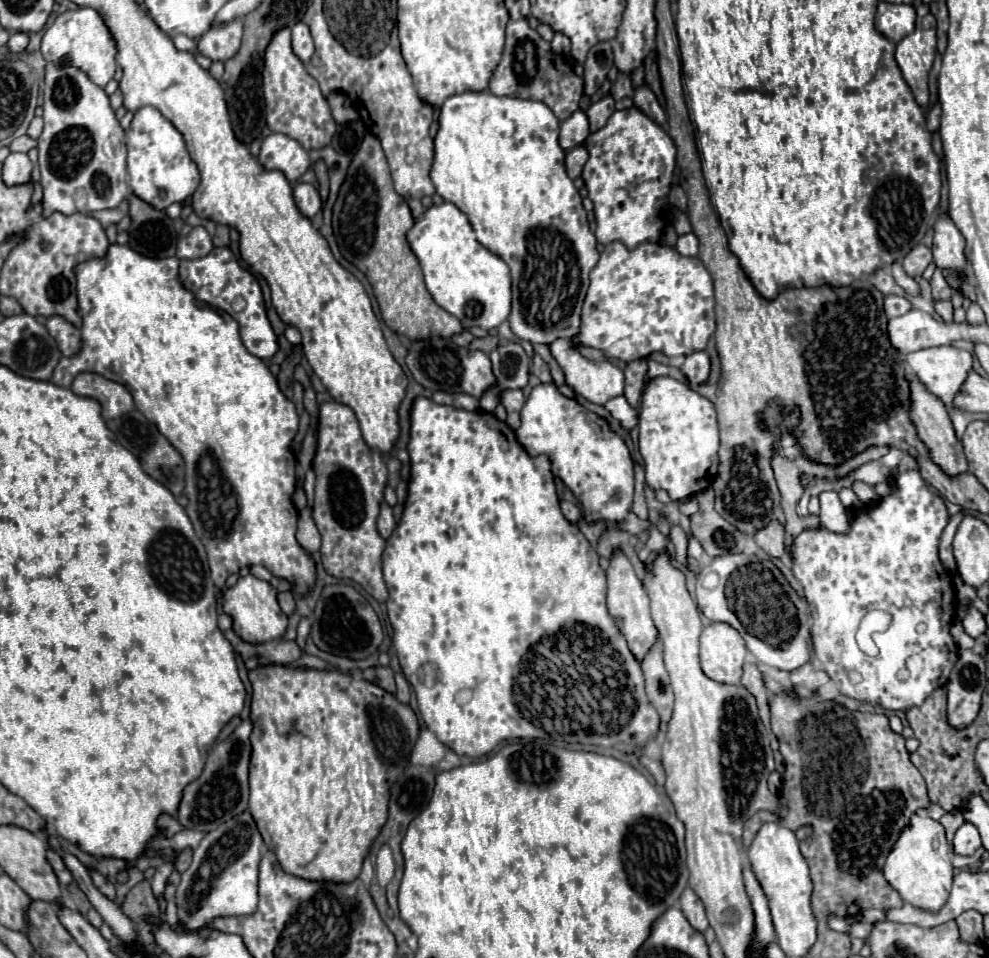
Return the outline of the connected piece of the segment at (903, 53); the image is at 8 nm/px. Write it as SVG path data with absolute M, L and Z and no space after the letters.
M919 16L915 30L897 44L897 64L919 106L929 106L929 70L935 58L935 18Z

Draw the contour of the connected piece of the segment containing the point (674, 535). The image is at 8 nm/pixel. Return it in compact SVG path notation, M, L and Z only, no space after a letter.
M679 526L671 528L671 542L675 546L675 560L681 568L687 568L687 536Z

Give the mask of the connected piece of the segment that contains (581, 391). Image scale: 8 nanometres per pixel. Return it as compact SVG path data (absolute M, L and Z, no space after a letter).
M553 342L551 354L565 374L565 384L589 402L605 404L623 394L623 370L609 362L593 362L581 356L573 342Z

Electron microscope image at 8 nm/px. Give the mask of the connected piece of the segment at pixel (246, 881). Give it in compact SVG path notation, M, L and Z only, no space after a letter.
M249 812L233 816L217 830L205 834L193 852L191 866L181 874L175 904L177 918L189 930L203 930L215 918L249 916L257 910L257 874L263 838Z

